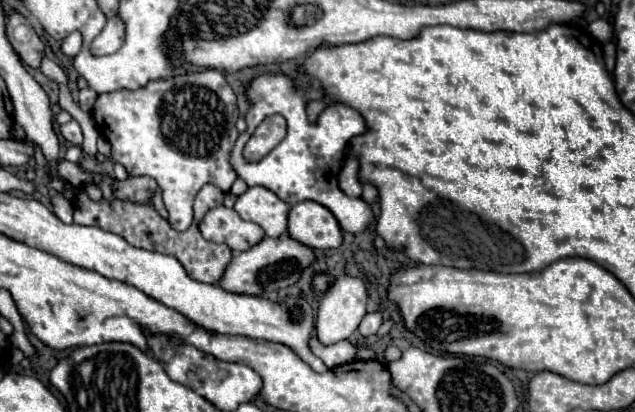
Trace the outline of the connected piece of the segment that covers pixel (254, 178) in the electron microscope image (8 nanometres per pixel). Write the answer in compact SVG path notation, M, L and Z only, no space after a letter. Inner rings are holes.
M266 72L254 76L250 82L244 82L244 92L246 100L250 102L250 110L246 114L248 128L236 138L230 150L230 164L238 174L238 178L242 178L248 186L264 186L272 190L280 200L284 200L290 206L304 200L314 200L326 206L334 214L344 232L354 232L354 234L364 232L374 218L370 204L364 202L362 198L346 196L338 186L338 162L342 168L350 140L366 132L366 122L362 114L352 106L336 102L336 104L326 104L326 108L318 114L316 122L310 122L306 114L306 104L312 100L324 100L326 92L314 86L296 88L290 76L280 72ZM272 114L282 114L286 118L288 126L286 138L280 142L280 146L276 146L276 150L268 154L268 158L262 158L260 162L244 162L244 158L240 158L244 142L248 142L252 130L256 130L256 126L266 116Z

